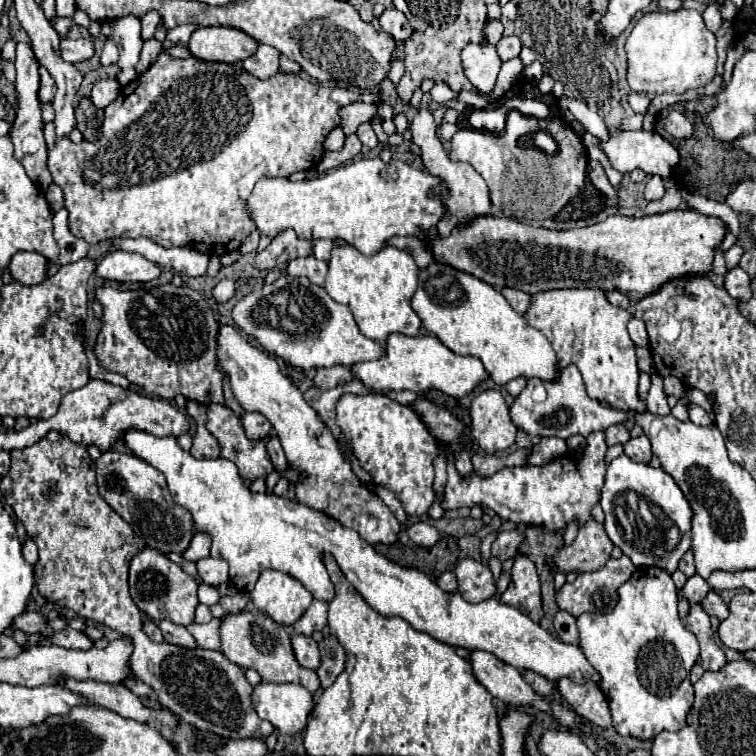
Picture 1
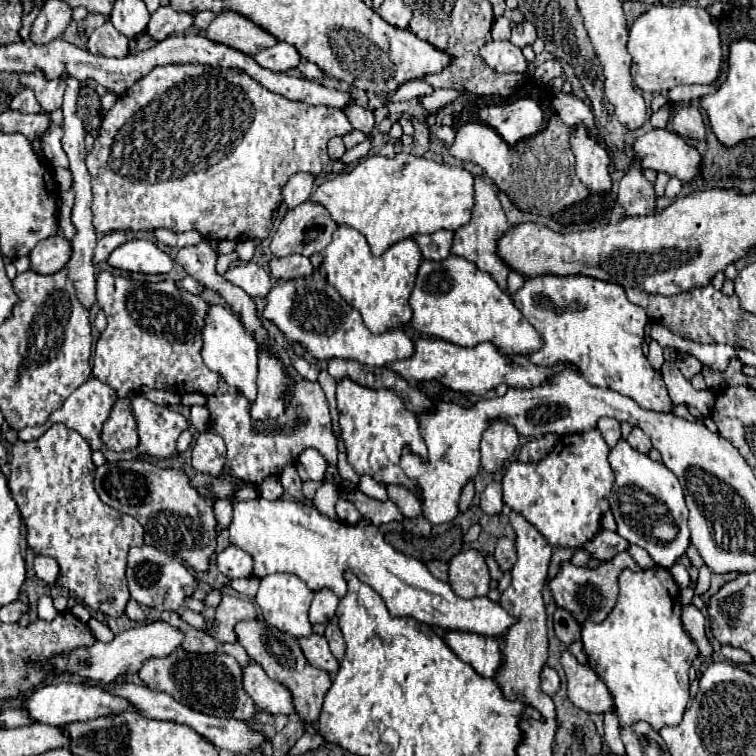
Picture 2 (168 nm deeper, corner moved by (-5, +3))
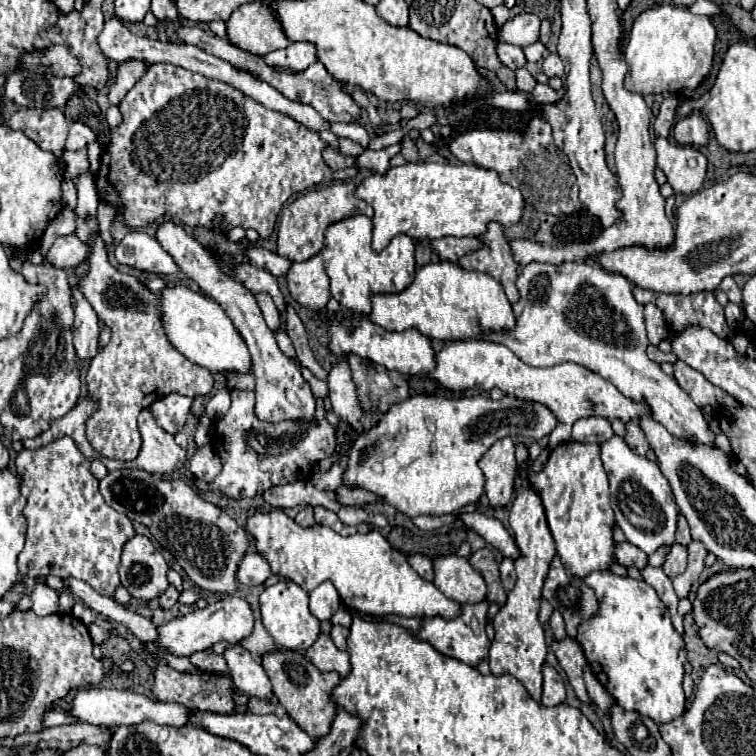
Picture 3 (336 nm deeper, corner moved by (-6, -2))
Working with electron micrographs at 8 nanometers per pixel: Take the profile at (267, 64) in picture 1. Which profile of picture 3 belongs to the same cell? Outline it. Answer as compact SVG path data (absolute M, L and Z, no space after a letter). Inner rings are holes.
M294 42L284 50L274 50L266 54L264 62L268 62L268 66L272 68L300 72L312 66L312 62L316 62L316 50L308 42Z

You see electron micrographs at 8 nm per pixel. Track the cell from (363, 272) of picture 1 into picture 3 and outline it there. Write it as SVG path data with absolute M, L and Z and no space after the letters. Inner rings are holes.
M352 216L340 220L326 230L326 240L322 248L322 258L326 274L330 278L330 292L340 302L342 308L368 316L372 312L374 294L398 294L406 290L416 274L414 260L414 240L400 234L382 252L370 250L370 228L372 220L368 216Z

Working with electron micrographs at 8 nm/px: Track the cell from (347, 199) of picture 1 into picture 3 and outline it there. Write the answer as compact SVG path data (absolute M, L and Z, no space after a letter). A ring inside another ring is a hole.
M406 162L384 174L366 176L354 190L356 198L374 208L372 250L382 252L396 234L408 234L416 242L444 236L480 236L490 220L502 226L516 224L522 216L524 198L520 190L500 182L494 170L474 164Z

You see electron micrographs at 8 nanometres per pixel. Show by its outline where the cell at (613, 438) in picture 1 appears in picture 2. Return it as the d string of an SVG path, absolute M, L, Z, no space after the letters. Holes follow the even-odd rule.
M601 417L597 421L597 429L601 431L605 443L611 447L615 445L615 441L621 439L621 431L619 431L619 421L617 419L611 419L611 417Z

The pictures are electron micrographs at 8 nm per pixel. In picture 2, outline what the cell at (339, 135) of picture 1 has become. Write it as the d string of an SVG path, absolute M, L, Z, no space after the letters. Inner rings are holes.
M333 137L329 141L329 157L331 159L341 159L345 153L345 145L343 145L343 139L341 137Z

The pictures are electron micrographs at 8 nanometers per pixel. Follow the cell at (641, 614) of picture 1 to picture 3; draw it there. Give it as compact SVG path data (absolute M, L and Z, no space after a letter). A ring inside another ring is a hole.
M596 570L584 582L600 600L598 614L580 626L576 636L592 674L624 710L636 710L656 724L676 720L686 710L682 690L686 648L682 634L672 626L668 606L660 602L656 590L644 580Z

